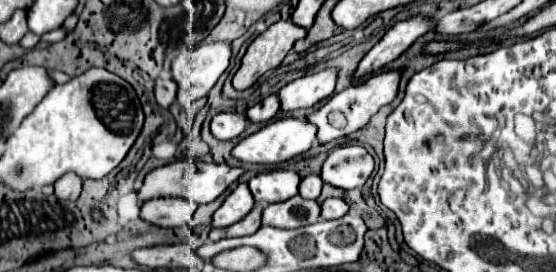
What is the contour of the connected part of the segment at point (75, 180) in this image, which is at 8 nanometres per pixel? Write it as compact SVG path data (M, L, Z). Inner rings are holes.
M64 173L62 179L54 183L54 195L58 199L74 201L80 197L80 191L82 191L82 179L76 173Z

